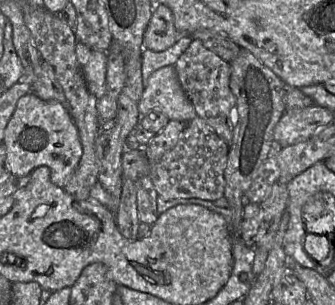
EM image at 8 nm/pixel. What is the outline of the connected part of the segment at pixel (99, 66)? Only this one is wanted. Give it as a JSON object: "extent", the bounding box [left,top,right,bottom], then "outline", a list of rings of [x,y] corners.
{"extent":[76,42,106,99],"outline":[[[77,42],[76,56],[89,92],[97,99],[101,98],[106,90],[106,52],[90,49]]]}

